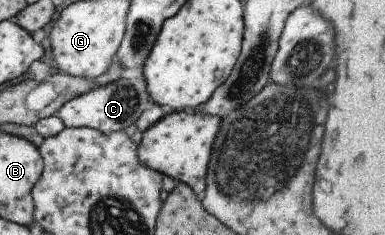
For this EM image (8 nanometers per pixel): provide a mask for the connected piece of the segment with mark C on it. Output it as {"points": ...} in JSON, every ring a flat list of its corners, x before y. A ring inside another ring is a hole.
{"points":[[120,78,118,81,71,99,54,116,62,119,65,127,94,128,108,133,116,130,122,131,126,127,136,124,138,118,149,108,151,103,152,99,149,96,144,78]]}

